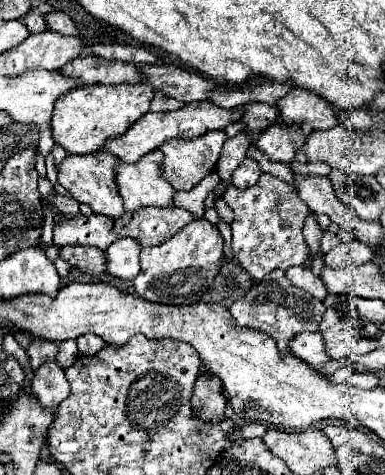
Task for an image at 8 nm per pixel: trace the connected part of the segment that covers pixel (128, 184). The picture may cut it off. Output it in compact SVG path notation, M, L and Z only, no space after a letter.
M152 150L150 154L142 156L136 164L118 164L116 184L124 200L126 212L136 212L146 206L174 206L176 190L164 178L162 160L164 154L160 150Z

